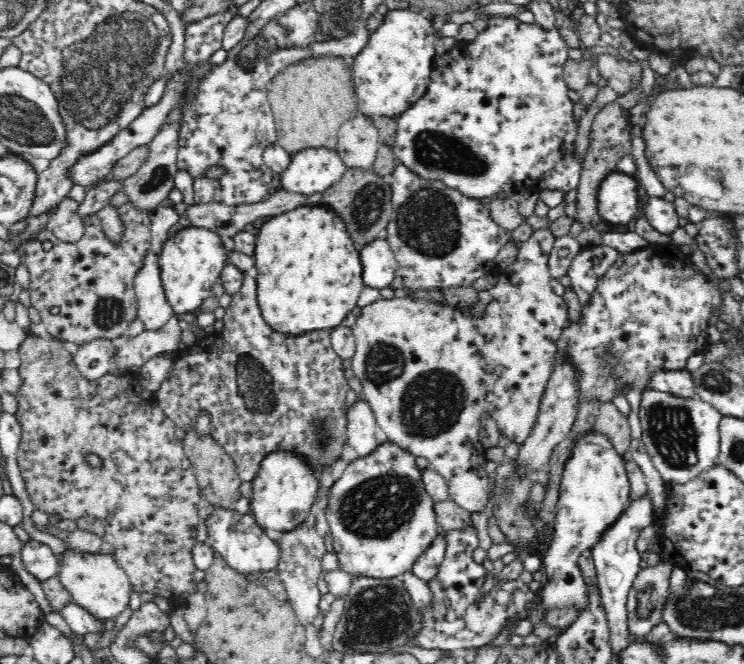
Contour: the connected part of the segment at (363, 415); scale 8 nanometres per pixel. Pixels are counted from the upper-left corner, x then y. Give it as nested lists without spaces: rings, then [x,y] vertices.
[[[359,400],[350,406],[347,433],[350,446],[360,457],[371,454],[382,441],[374,411],[366,400]]]

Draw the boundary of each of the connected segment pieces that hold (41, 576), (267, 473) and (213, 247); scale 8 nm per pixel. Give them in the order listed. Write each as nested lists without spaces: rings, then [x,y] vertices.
[[[31,539],[21,550],[21,560],[25,569],[36,580],[46,581],[57,576],[62,570],[60,559],[54,555],[52,548],[44,542]]]
[[[273,453],[269,455],[261,467],[261,472],[253,481],[253,494],[250,500],[250,511],[254,514],[256,525],[261,529],[290,532],[305,524],[316,502],[316,492],[320,482],[314,471],[310,471],[304,460],[292,453]]]
[[[186,226],[166,240],[157,259],[167,303],[176,314],[194,313],[212,295],[212,284],[228,263],[220,235],[204,227]]]

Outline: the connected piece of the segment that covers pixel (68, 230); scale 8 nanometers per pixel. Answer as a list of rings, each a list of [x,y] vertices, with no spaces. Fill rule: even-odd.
[[[66,197],[48,217],[46,228],[64,242],[76,242],[84,234],[82,215],[78,214],[78,202]]]

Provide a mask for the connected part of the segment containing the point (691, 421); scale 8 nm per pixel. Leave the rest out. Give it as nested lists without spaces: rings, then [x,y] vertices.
[[[652,388],[642,392],[639,422],[644,444],[654,468],[664,482],[674,485],[690,483],[715,468],[721,454],[719,422],[723,417],[710,403],[695,398],[678,398]]]

